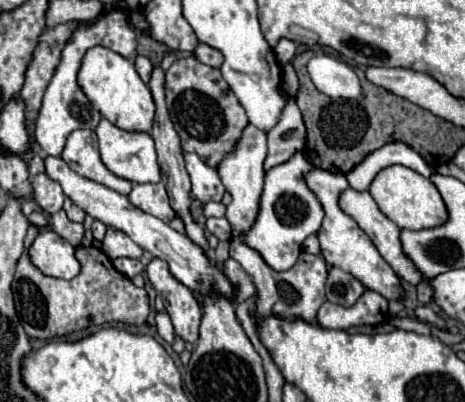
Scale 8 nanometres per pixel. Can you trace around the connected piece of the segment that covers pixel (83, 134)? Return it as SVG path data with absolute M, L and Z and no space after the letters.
M78 129L70 133L66 147L62 151L62 159L82 177L92 179L108 189L114 189L122 195L128 195L132 189L132 183L128 179L122 179L106 169L106 165L100 159L98 151L98 139L96 133L90 129Z

